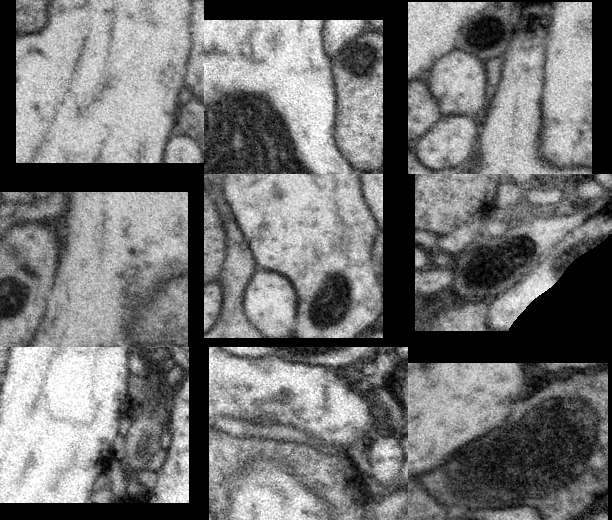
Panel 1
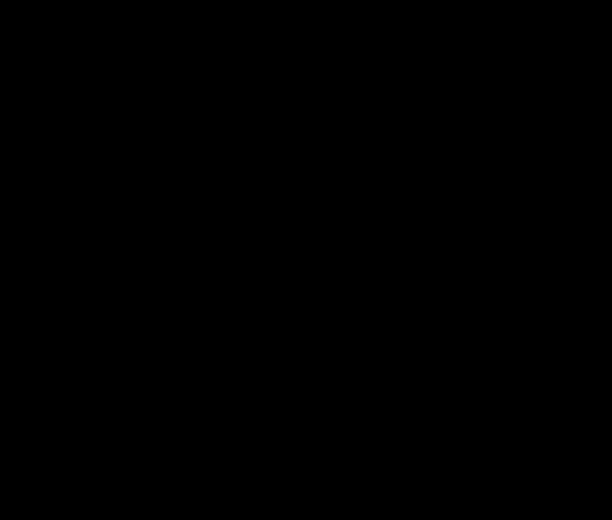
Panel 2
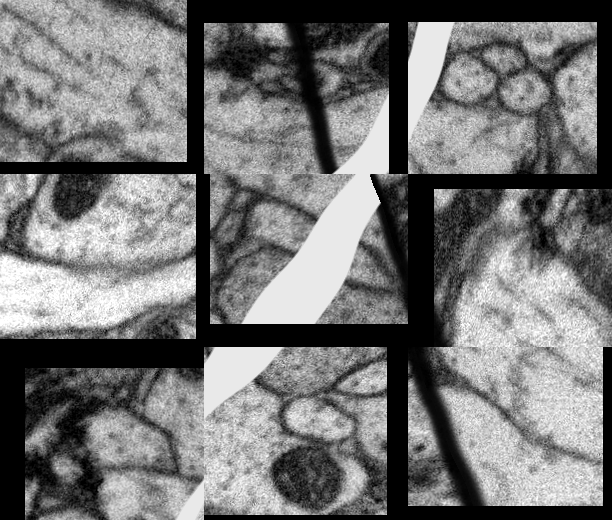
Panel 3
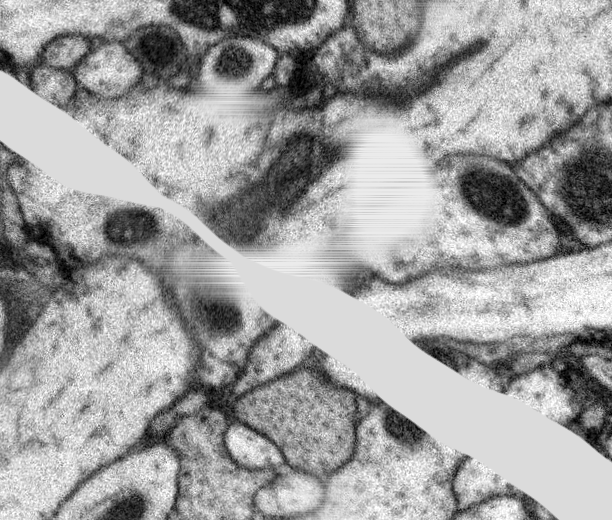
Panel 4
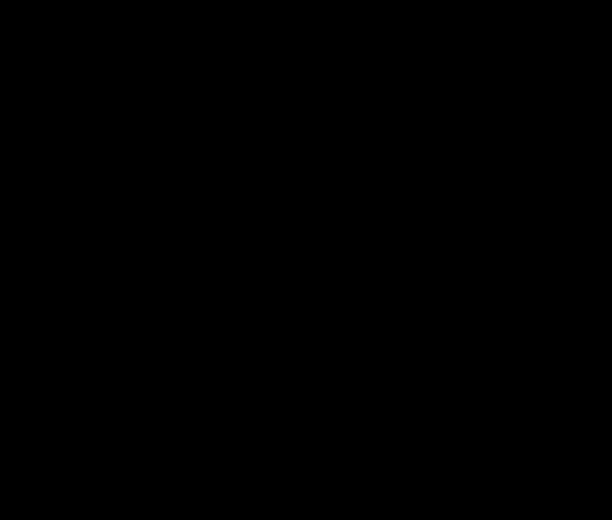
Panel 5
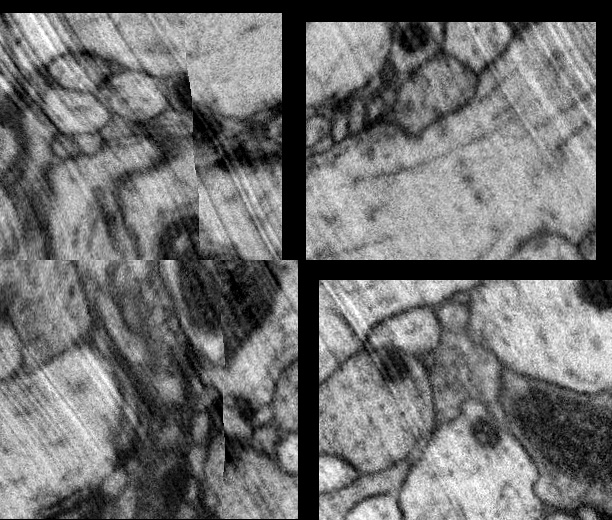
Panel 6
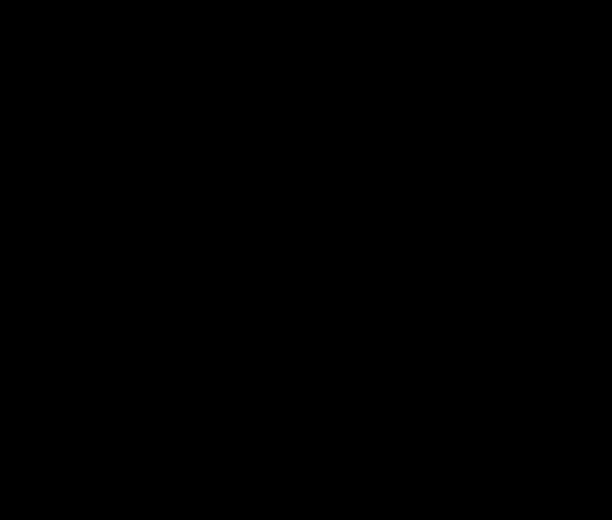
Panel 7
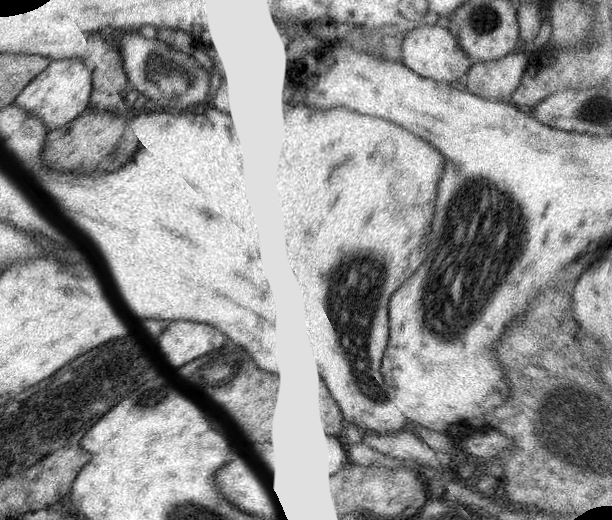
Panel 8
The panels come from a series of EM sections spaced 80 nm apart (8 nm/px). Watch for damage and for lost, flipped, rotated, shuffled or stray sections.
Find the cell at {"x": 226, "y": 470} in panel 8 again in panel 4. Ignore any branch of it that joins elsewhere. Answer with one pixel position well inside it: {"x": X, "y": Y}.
{"x": 293, "y": 495}

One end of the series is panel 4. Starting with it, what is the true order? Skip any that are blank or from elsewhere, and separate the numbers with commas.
4, 3, 6, 1, 8

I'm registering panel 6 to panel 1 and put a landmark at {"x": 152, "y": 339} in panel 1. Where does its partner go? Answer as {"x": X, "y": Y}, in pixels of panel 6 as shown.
{"x": 13, "y": 323}

